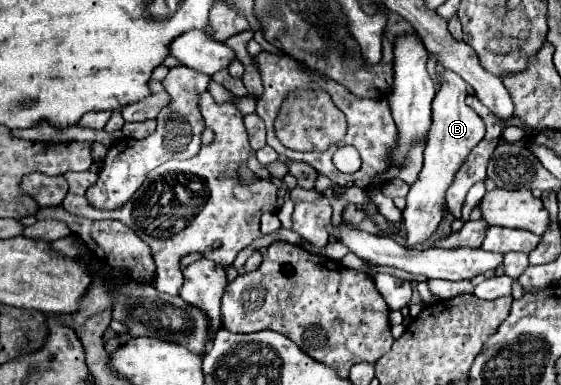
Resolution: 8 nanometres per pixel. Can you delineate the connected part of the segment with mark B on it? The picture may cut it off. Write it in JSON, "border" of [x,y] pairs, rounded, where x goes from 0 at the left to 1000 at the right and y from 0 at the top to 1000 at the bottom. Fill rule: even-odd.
{"border":[[[791,182],[784,192],[784,229],[777,239],[777,255],[770,265],[770,327],[763,343],[763,374],[756,390],[756,436],[742,468],[742,478],[731,483],[731,499],[724,509],[724,540],[717,545],[720,587],[724,587],[724,629],[731,639],[759,629],[781,592],[788,571],[788,535],[799,483],[806,478],[806,457],[813,452],[816,431],[831,416],[834,395],[863,358],[863,317],[841,281],[827,270],[827,255],[834,244],[834,218],[806,187]]]}

